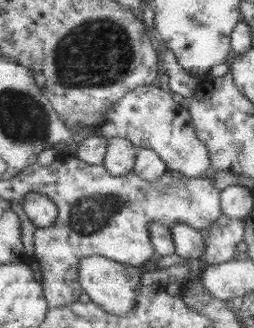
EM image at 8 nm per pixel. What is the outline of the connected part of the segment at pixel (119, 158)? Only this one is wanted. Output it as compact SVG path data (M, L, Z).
M110 138L102 165L113 176L121 176L134 169L136 146L126 138Z

